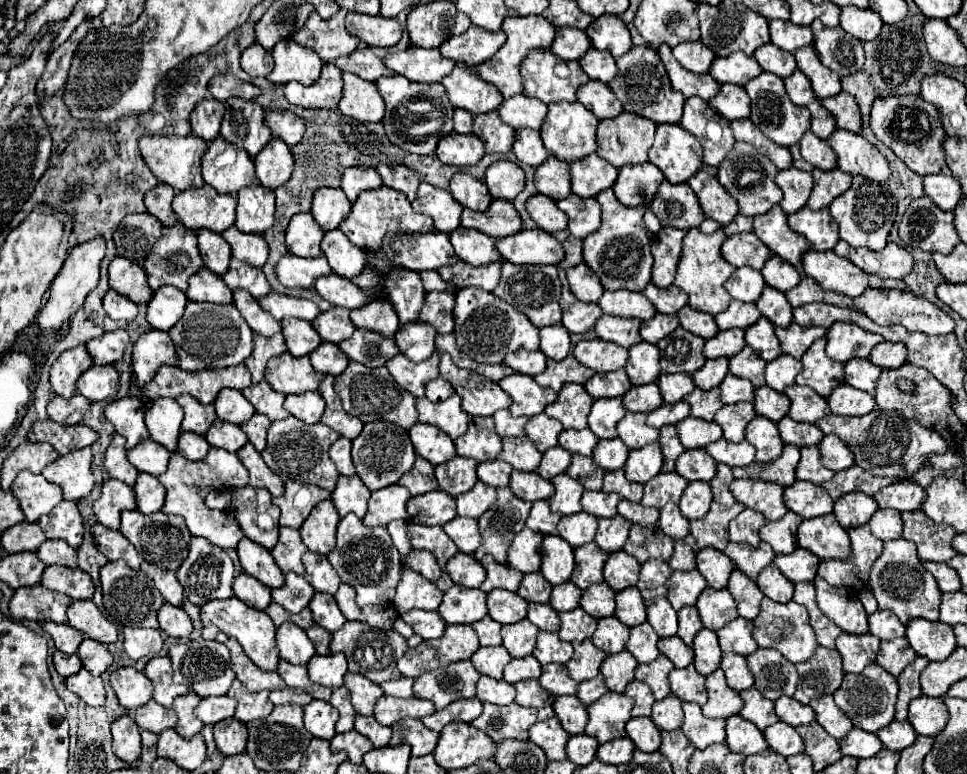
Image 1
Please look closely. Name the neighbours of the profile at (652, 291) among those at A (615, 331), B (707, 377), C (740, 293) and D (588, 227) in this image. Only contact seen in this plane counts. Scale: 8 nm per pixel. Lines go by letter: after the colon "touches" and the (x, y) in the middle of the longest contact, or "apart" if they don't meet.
A: apart
B: apart
C: apart
D: apart

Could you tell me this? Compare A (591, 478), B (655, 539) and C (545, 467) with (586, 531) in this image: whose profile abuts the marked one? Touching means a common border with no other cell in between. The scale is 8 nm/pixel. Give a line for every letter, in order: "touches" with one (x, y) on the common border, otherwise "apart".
A: apart
B: apart
C: apart

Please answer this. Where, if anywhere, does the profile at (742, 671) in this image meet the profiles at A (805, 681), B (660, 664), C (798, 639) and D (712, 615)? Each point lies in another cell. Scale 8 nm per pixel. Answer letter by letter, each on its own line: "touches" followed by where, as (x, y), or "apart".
A: apart
B: apart
C: apart
D: apart

